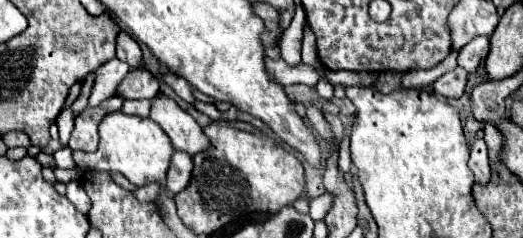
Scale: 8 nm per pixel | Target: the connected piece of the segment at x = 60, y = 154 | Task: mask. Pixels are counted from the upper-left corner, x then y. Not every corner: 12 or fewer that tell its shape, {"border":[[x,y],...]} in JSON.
{"border":[[69,147],[59,149],[53,159],[59,169],[77,169]]}

